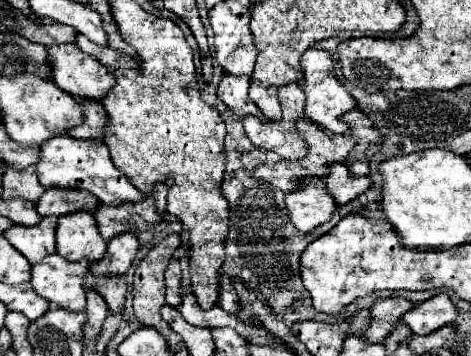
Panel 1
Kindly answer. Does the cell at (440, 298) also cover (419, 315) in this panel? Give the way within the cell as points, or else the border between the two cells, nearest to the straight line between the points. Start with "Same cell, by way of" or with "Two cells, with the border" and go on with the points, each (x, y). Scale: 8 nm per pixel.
Same cell, by way of (429, 307)

